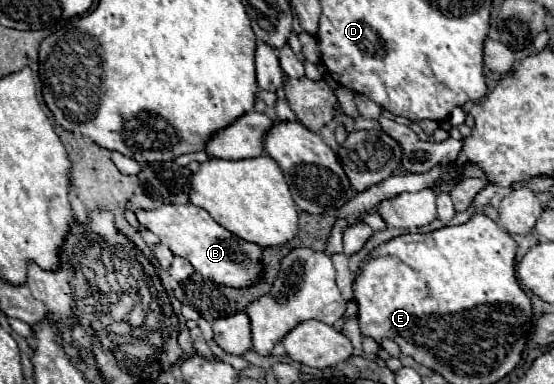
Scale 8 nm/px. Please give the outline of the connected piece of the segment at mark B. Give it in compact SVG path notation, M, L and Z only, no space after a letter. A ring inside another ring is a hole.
M191 203L187 205L161 205L151 211L137 209L135 211L139 223L159 237L159 243L171 249L173 255L187 259L197 273L209 277L215 283L223 283L227 287L249 287L261 273L259 257L261 247L255 243L239 241L233 233L221 227L205 209L199 209ZM243 253L247 255L247 263L243 261Z

